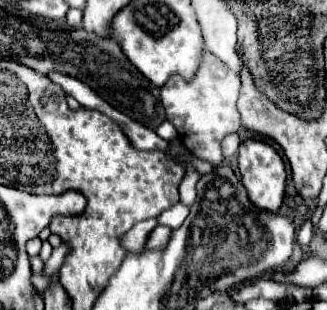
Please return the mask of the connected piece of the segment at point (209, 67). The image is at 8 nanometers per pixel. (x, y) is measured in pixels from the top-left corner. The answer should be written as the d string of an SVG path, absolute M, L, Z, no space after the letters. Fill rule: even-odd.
M205 52L205 58L201 60L201 70L197 72L197 78L193 82L185 82L181 78L171 78L161 88L161 100L167 112L167 120L175 126L179 132L181 144L199 160L205 160L213 164L215 168L223 162L221 154L221 140L237 132L241 128L241 118L237 110L237 98L239 98L241 80L239 76L229 70L225 62L221 62L217 56Z

